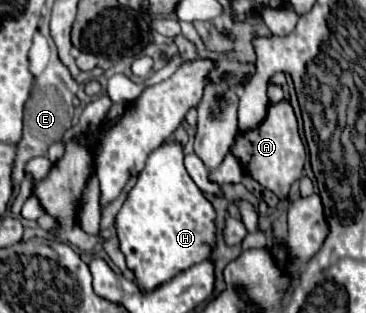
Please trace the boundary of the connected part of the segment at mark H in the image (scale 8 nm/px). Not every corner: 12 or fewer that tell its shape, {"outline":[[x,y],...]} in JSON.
{"outline":[[180,145],[116,215],[144,291],[208,259],[214,209]]}

